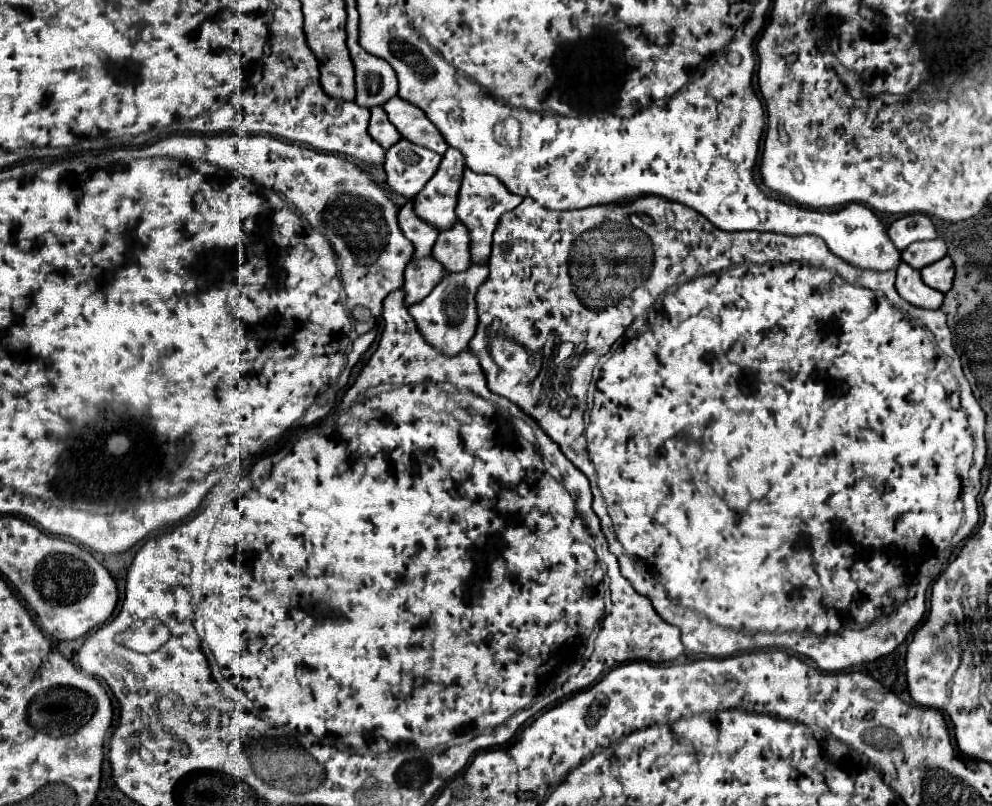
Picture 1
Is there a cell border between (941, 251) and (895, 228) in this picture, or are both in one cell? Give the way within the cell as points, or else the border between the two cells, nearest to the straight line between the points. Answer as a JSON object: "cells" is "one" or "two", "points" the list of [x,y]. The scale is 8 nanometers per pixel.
{"cells":"two","points":[[901,252],[907,249],[909,245],[912,245],[917,241],[932,241],[933,239],[936,239],[940,236]]}

